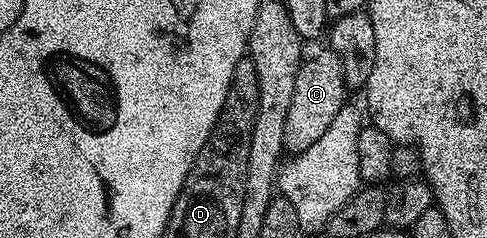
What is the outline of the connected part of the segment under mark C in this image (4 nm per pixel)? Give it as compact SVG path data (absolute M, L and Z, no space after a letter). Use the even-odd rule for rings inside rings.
M325 50L311 56L301 63L298 78L294 78L294 95L290 98L290 110L286 114L284 147L292 154L306 151L322 133L330 130L330 122L334 122L346 107L344 95L350 92L342 74L342 62L335 52Z

